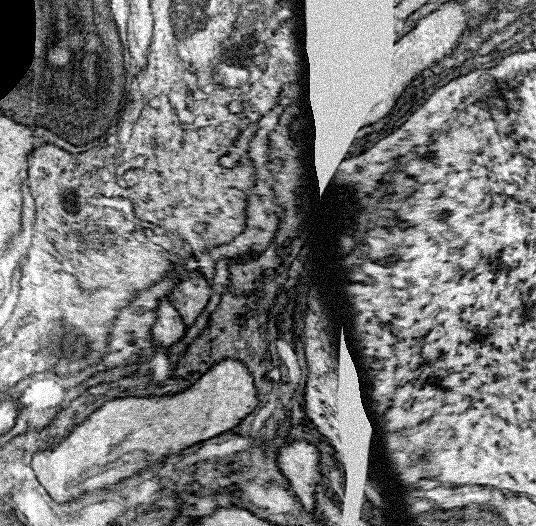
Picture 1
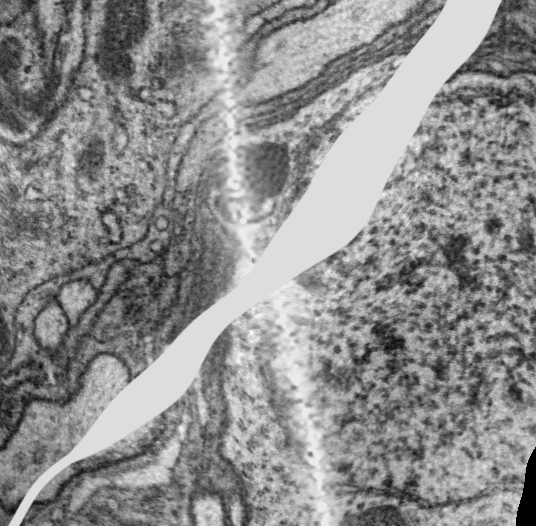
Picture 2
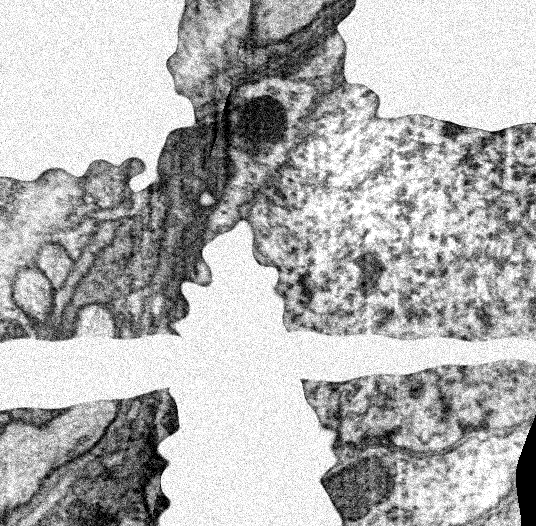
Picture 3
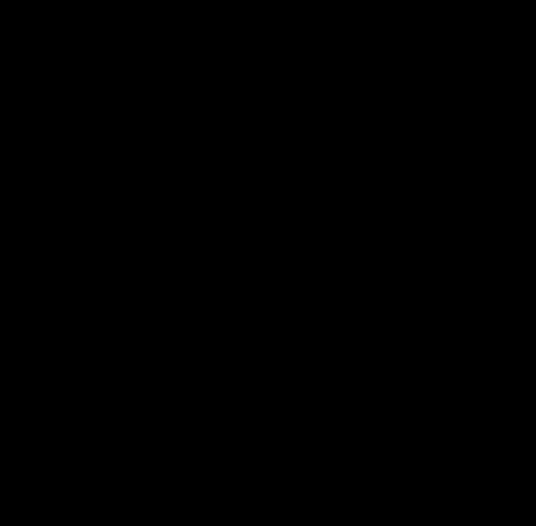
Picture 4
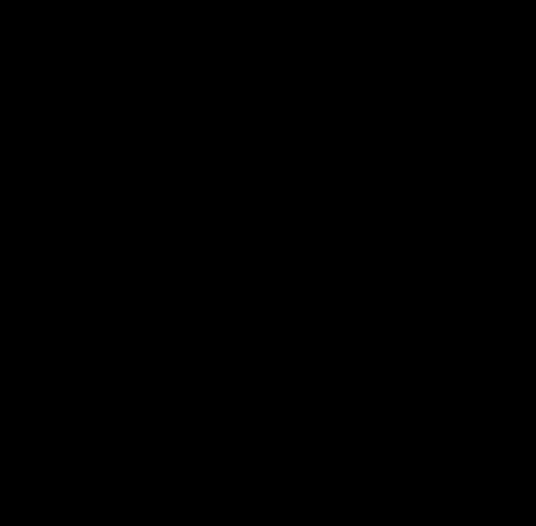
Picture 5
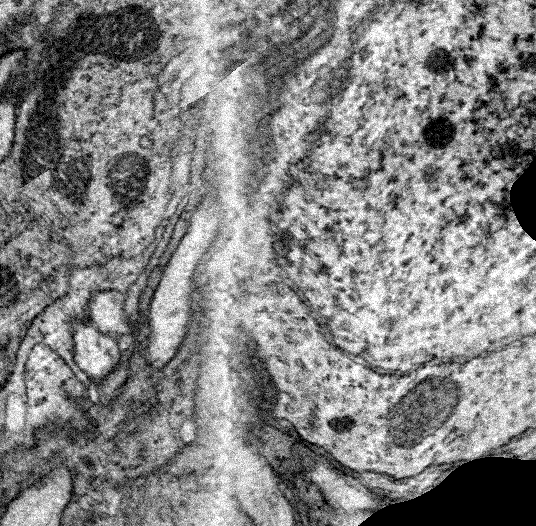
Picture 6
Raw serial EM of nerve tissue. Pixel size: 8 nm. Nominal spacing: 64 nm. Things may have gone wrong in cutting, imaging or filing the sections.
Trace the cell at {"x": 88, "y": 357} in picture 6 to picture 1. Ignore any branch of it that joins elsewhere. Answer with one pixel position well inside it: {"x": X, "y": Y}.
{"x": 170, "y": 328}

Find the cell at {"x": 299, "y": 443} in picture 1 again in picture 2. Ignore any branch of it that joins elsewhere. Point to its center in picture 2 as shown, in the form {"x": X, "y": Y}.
{"x": 207, "y": 507}

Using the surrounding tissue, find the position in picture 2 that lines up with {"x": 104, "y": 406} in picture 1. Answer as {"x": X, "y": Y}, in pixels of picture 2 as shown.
{"x": 25, "y": 400}

